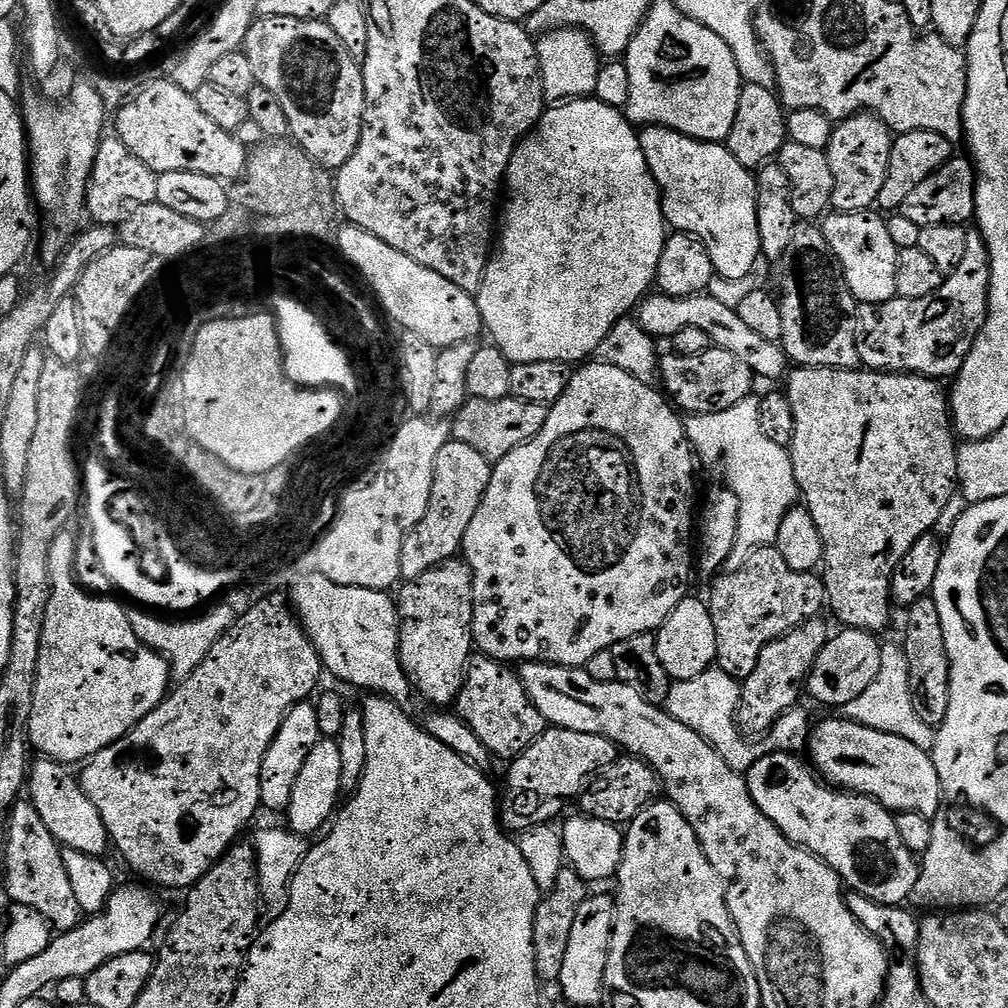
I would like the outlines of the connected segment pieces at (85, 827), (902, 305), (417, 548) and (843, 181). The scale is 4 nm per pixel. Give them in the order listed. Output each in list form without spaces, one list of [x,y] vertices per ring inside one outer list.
[[[40,758],[37,761],[37,764],[35,761],[31,765],[28,773],[26,792],[38,814],[42,814],[46,830],[50,830],[50,834],[54,834],[54,838],[64,848],[103,857],[108,848],[110,830],[106,822],[102,822],[98,806],[94,806],[94,802],[90,802],[90,798],[84,793],[77,773],[69,765],[59,764],[57,760]]]
[[[972,230],[966,238],[966,258],[962,258],[956,272],[945,275],[934,294],[913,300],[888,300],[869,307],[865,316],[863,313],[858,324],[861,365],[878,372],[955,377],[988,317],[989,290],[988,247],[979,231]]]
[[[451,439],[438,453],[434,462],[434,486],[430,490],[430,506],[422,514],[422,522],[404,540],[400,580],[407,582],[422,578],[434,566],[445,564],[463,549],[466,529],[486,494],[486,486],[492,477],[493,465],[478,450]]]
[[[857,112],[833,127],[826,149],[830,171],[834,176],[832,208],[838,212],[867,212],[877,207],[876,199],[886,183],[886,170],[890,170],[890,150],[894,133],[870,112]]]

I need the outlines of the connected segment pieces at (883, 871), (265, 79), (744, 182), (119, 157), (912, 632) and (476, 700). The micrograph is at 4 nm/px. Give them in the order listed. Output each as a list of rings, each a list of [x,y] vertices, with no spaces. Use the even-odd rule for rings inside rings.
[[[788,750],[767,752],[762,758],[758,758],[758,762],[754,762],[754,766],[750,766],[750,770],[746,773],[746,779],[748,781],[748,789],[750,790],[750,798],[754,802],[754,806],[758,806],[758,810],[762,810],[762,814],[766,814],[766,818],[770,818],[770,822],[774,822],[774,826],[778,826],[778,830],[782,830],[782,834],[786,834],[786,838],[791,844],[796,844],[799,848],[807,848],[819,860],[826,861],[855,895],[865,896],[866,899],[873,900],[879,904],[903,905],[905,903],[904,899],[909,899],[912,896],[916,879],[920,876],[920,868],[918,867],[917,857],[910,850],[906,850],[906,842],[902,842],[902,837],[898,835],[895,815],[881,806],[877,800],[872,800],[868,796],[857,796],[854,792],[841,790],[825,782],[807,759],[799,760],[796,756],[799,755],[793,754]]]
[[[260,16],[250,26],[250,34],[246,34],[242,51],[246,58],[250,58],[250,67],[254,70],[257,85],[270,90],[270,94],[275,94],[278,102],[282,102],[282,110],[286,110],[286,122],[290,122],[291,139],[299,145],[301,151],[325,170],[335,170],[350,162],[350,154],[358,150],[358,142],[362,138],[364,108],[368,105],[364,70],[361,61],[355,60],[350,50],[338,42],[338,37],[334,30],[330,30],[327,22]]]
[[[659,126],[645,127],[639,138],[660,188],[665,221],[675,231],[697,236],[704,243],[717,277],[736,280],[753,275],[752,267],[762,256],[755,175],[720,142],[695,140]]]
[[[117,136],[101,139],[98,154],[95,155],[94,170],[88,183],[88,197],[85,200],[85,211],[95,224],[114,226],[123,217],[124,202],[131,205],[153,204],[158,192],[157,173],[150,170],[144,162]]]
[[[931,595],[918,598],[918,602],[907,605],[906,612],[908,617],[904,620],[902,647],[910,674],[914,714],[918,714],[918,718],[922,718],[926,726],[939,729],[947,725],[952,715],[952,658],[946,616],[941,605]]]
[[[476,654],[469,659],[468,670],[464,674],[464,685],[456,697],[455,711],[478,734],[478,742],[486,746],[493,757],[521,756],[537,738],[544,733],[546,722],[526,694],[519,675],[512,672],[507,663],[493,660],[491,656]]]

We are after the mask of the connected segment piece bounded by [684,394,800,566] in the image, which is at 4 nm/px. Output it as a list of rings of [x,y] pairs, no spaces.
[[[753,394],[742,398],[738,406],[730,406],[730,410],[689,415],[684,420],[688,440],[699,463],[708,464],[712,456],[720,455],[723,483],[740,500],[738,538],[731,558],[731,563],[736,566],[745,564],[759,548],[775,545],[786,514],[797,507],[800,496],[789,449],[778,446],[778,442],[770,442],[770,438],[762,434],[762,422],[758,422],[759,409],[760,396]]]

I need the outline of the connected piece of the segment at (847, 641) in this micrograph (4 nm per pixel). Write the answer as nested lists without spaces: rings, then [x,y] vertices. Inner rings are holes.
[[[844,628],[833,635],[828,645],[818,654],[814,666],[808,675],[807,695],[813,696],[820,704],[837,704],[843,706],[854,702],[878,678],[880,669],[881,641],[871,632],[857,628]]]

